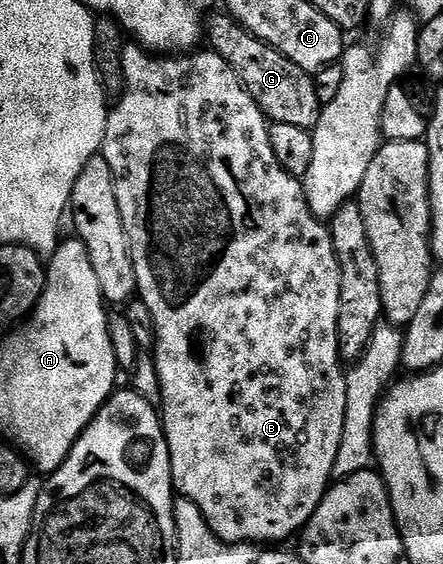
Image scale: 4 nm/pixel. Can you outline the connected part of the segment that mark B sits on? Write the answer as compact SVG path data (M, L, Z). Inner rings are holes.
M140 45L122 46L121 56L125 66L125 86L120 92L121 100L109 112L107 129L105 130L105 140L100 149L100 154L105 156L107 165L111 165L111 173L115 177L115 197L119 201L119 213L125 226L125 232L129 234L129 242L134 250L133 264L135 265L135 277L137 278L136 294L147 305L147 310L151 312L151 321L155 321L155 337L157 344L152 349L154 365L157 366L159 385L161 386L161 401L159 404L159 414L161 417L161 426L165 429L165 440L169 446L169 456L171 457L171 473L173 474L173 490L182 499L190 499L203 513L211 533L222 543L236 545L238 543L248 543L250 545L281 545L284 539L296 536L305 530L310 517L315 513L319 501L323 501L325 492L331 486L331 480L334 478L335 457L339 457L339 441L343 441L343 421L347 413L347 374L341 358L339 349L339 337L337 336L337 326L339 325L339 305L341 304L341 282L339 281L339 261L335 257L335 245L333 244L332 230L316 215L311 213L311 209L305 200L305 188L302 180L295 175L289 175L279 164L275 157L275 149L271 145L269 136L271 124L266 119L265 114L255 105L253 98L247 93L247 89L235 77L235 69L223 61L223 57L216 55L212 49L198 50L196 53L154 53L145 50Z

